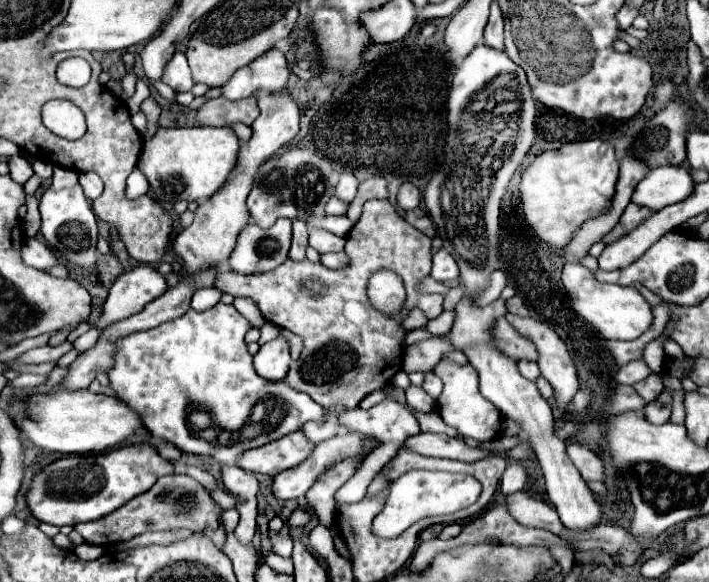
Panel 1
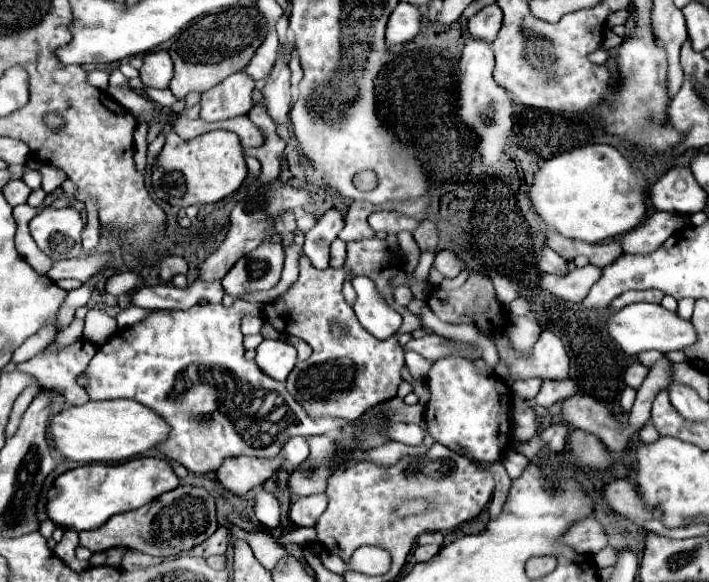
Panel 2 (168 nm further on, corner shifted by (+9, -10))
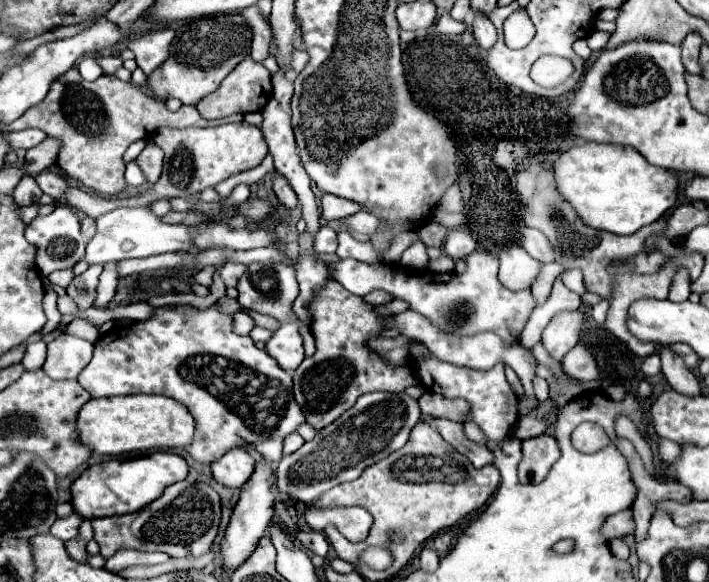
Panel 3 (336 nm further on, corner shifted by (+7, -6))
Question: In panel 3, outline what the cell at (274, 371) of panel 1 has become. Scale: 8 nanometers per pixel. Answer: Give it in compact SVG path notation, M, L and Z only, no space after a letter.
M286 321L266 343L266 351L280 363L280 367L284 367L286 371L294 371L304 361L300 321Z

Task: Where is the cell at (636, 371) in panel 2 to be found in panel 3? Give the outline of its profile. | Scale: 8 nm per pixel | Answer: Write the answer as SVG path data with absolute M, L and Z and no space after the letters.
M652 353L650 357L644 359L642 363L642 371L648 375L648 377L654 377L660 373L660 355L658 353Z

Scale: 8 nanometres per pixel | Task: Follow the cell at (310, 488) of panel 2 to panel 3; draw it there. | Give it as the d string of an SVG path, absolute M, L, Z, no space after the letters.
M366 393L366 395L362 395L352 409L348 409L344 415L340 415L340 419L330 423L328 427L320 429L312 441L304 443L292 455L282 457L282 461L278 463L278 469L276 469L278 491L290 495L290 499L294 499L294 501L310 503L310 501L318 499L320 495L324 495L328 489L332 489L344 481L354 481L366 467L378 463L380 459L388 457L394 451L402 449L408 441L412 427L420 421L420 415L422 413L420 413L418 401L406 393Z

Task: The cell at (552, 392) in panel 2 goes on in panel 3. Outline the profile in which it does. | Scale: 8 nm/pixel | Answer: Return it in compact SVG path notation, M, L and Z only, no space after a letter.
M578 343L572 351L568 351L568 355L564 355L562 367L570 377L574 377L578 381L594 381L594 379L598 379L596 357L584 343Z

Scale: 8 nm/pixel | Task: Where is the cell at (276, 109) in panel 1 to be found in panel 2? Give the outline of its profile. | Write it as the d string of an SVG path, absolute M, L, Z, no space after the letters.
M278 59L274 71L266 79L266 87L262 89L264 95L264 109L272 117L276 125L290 123L290 69L288 65Z

